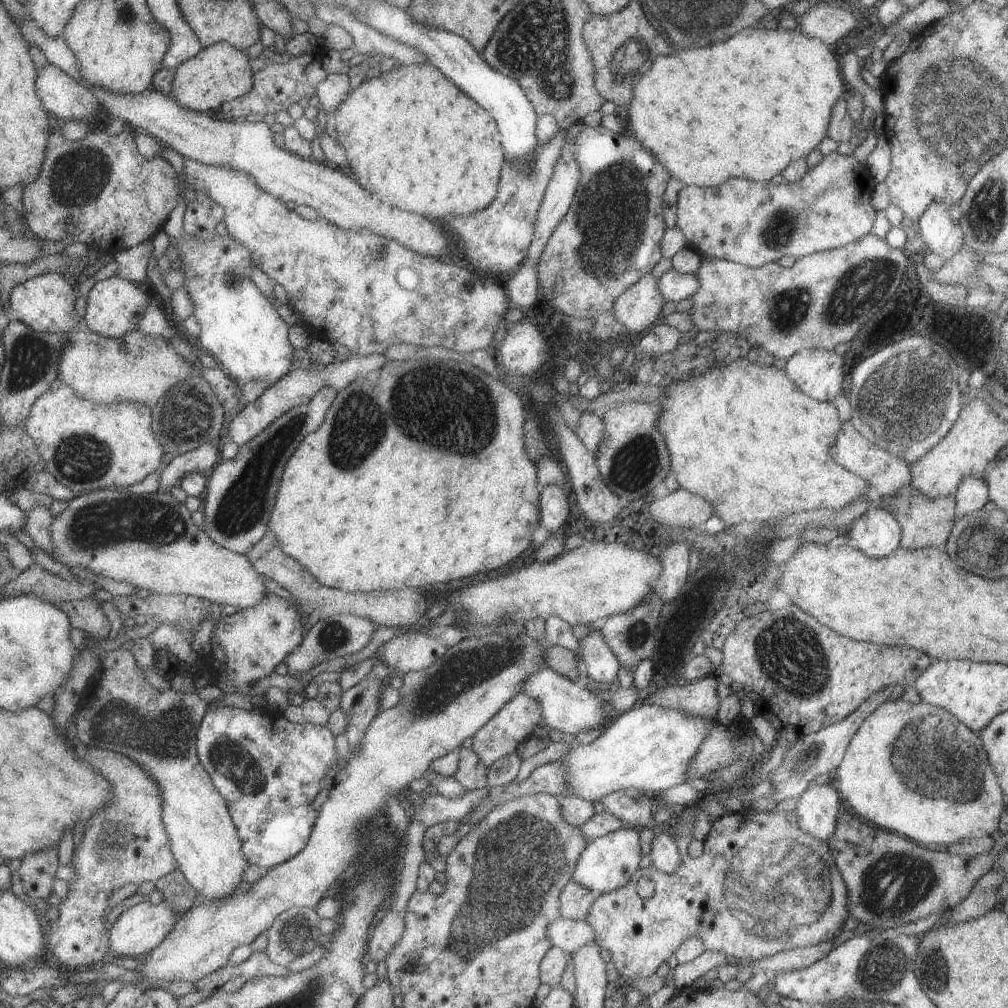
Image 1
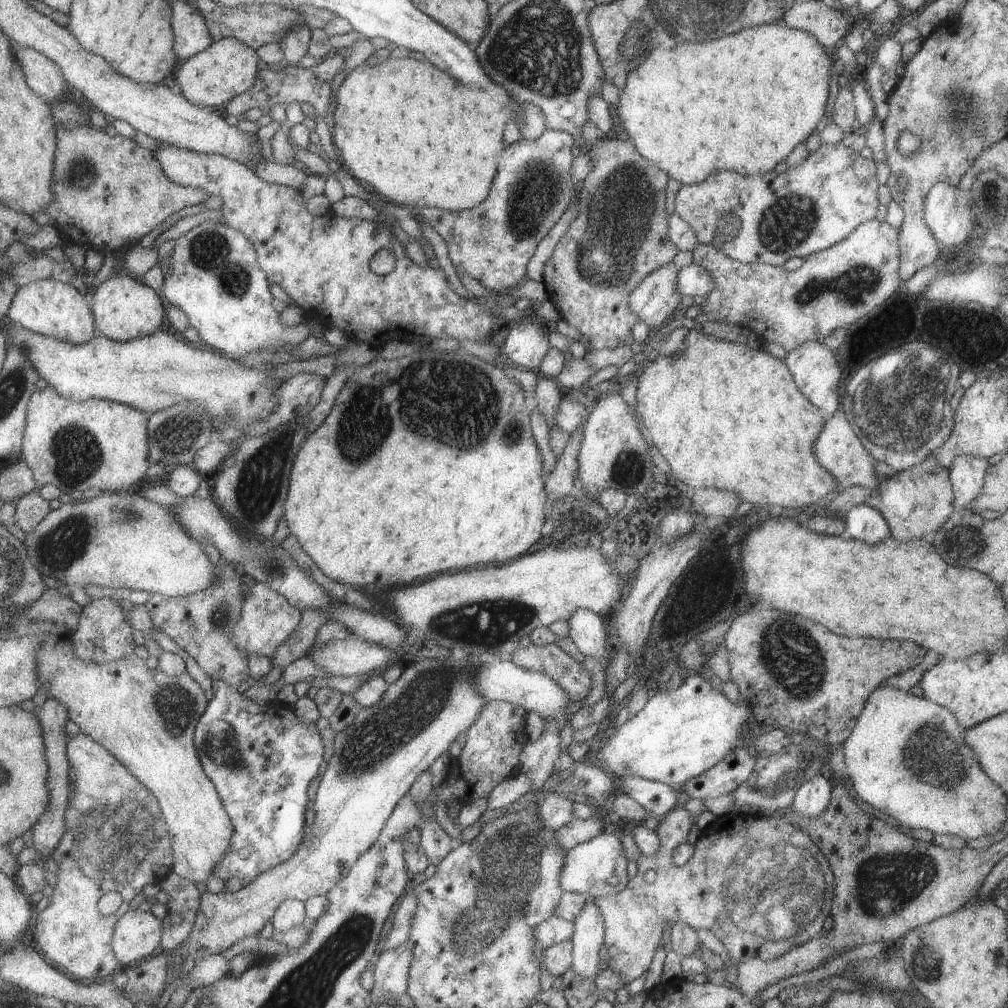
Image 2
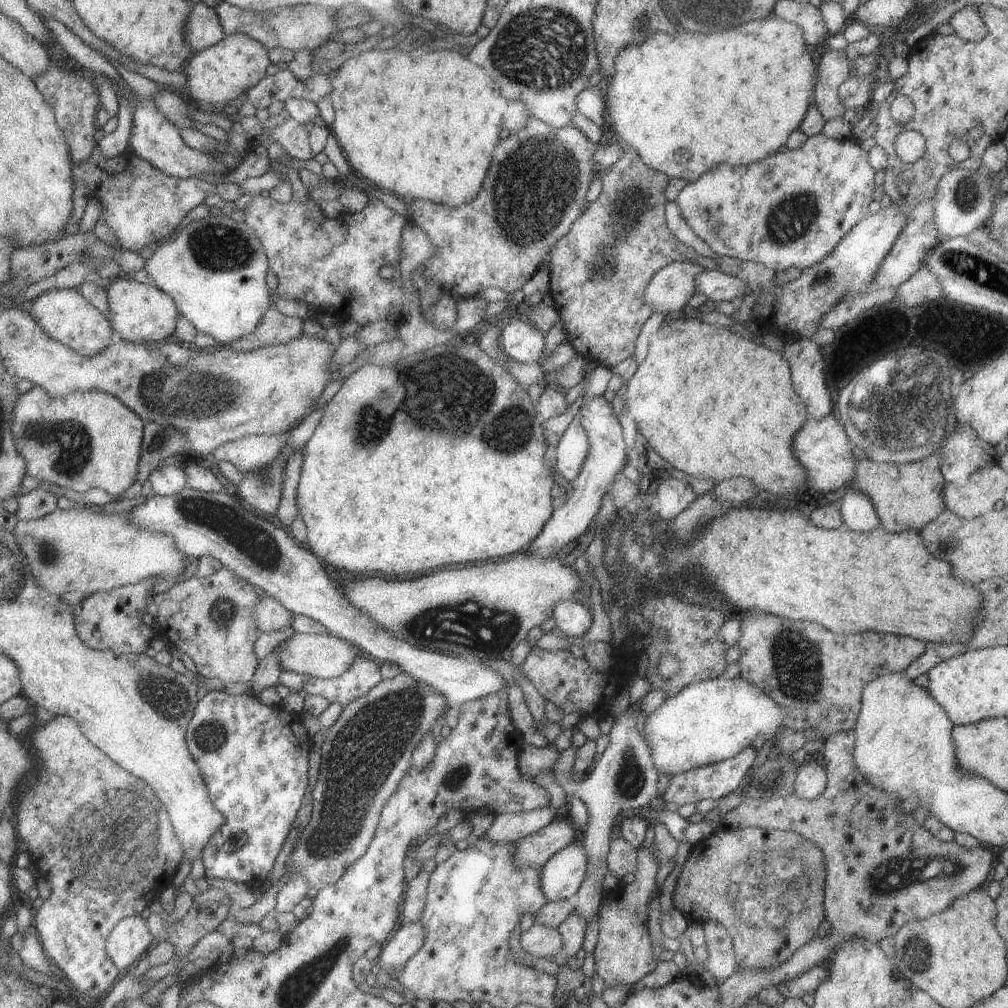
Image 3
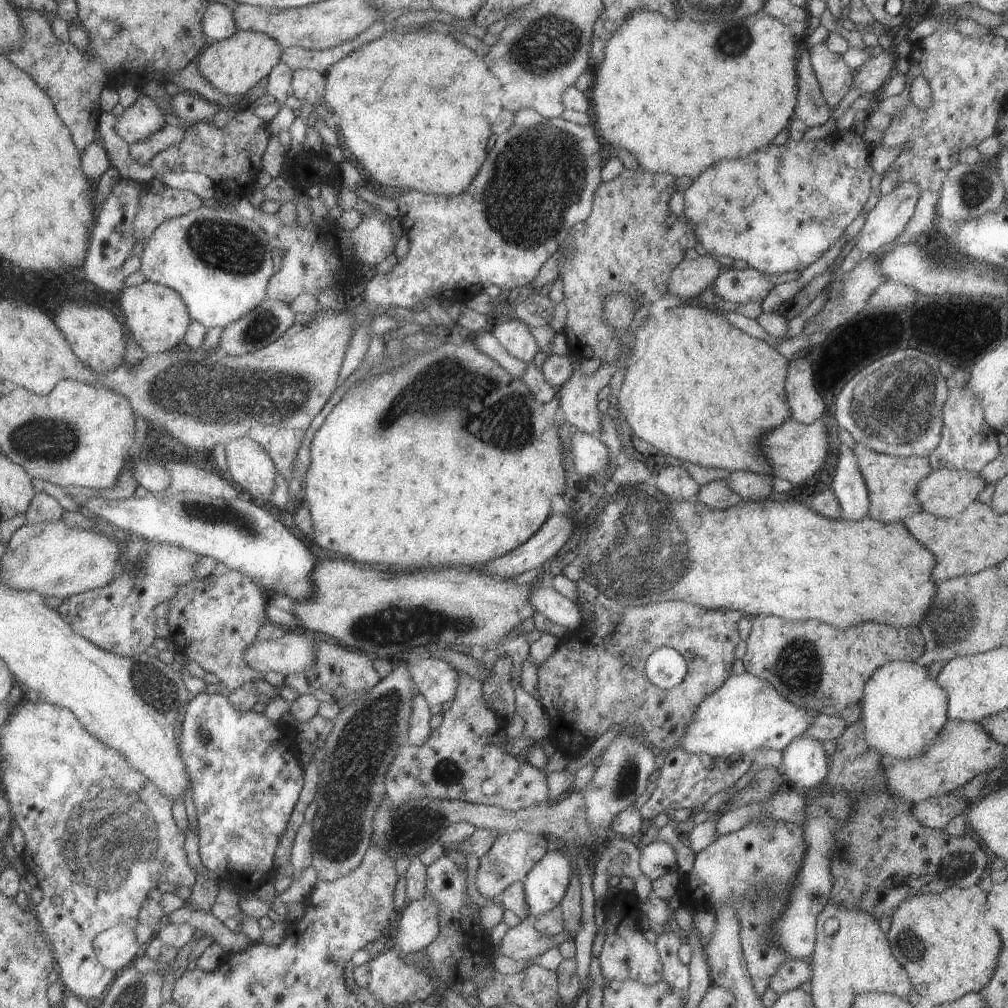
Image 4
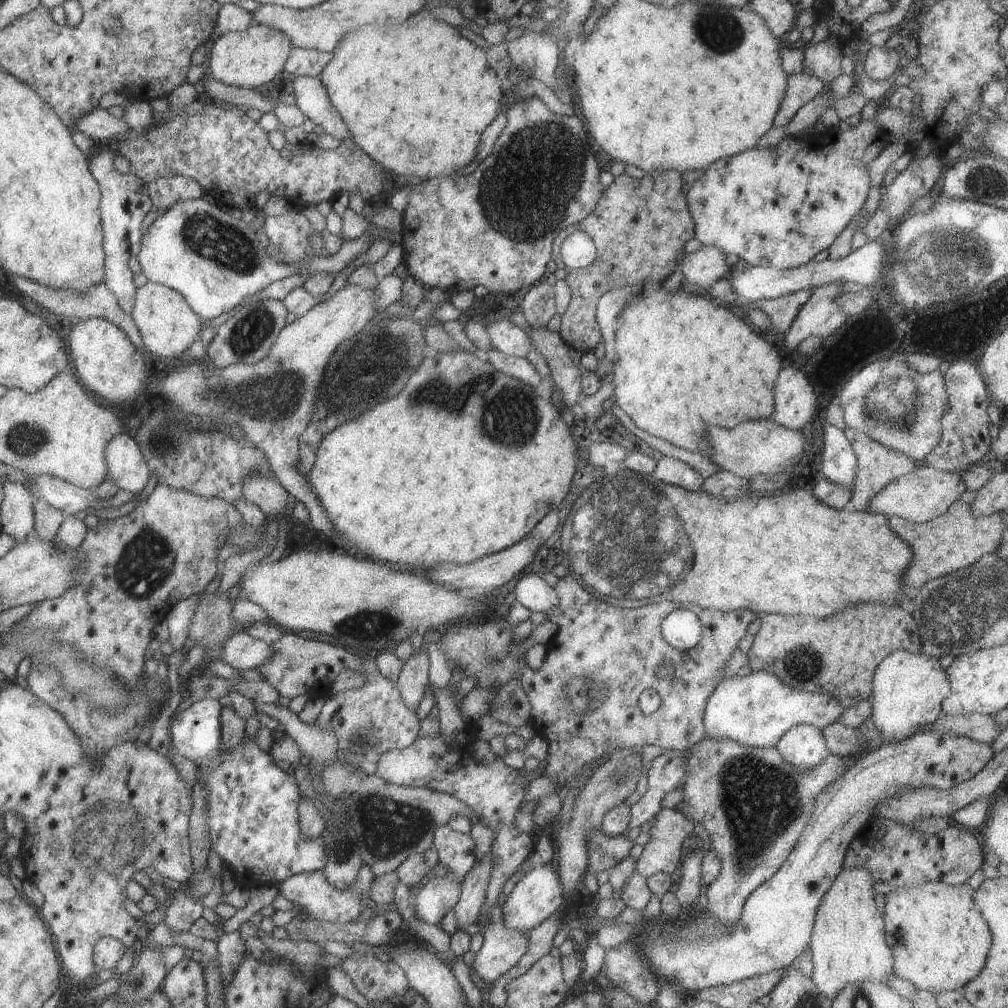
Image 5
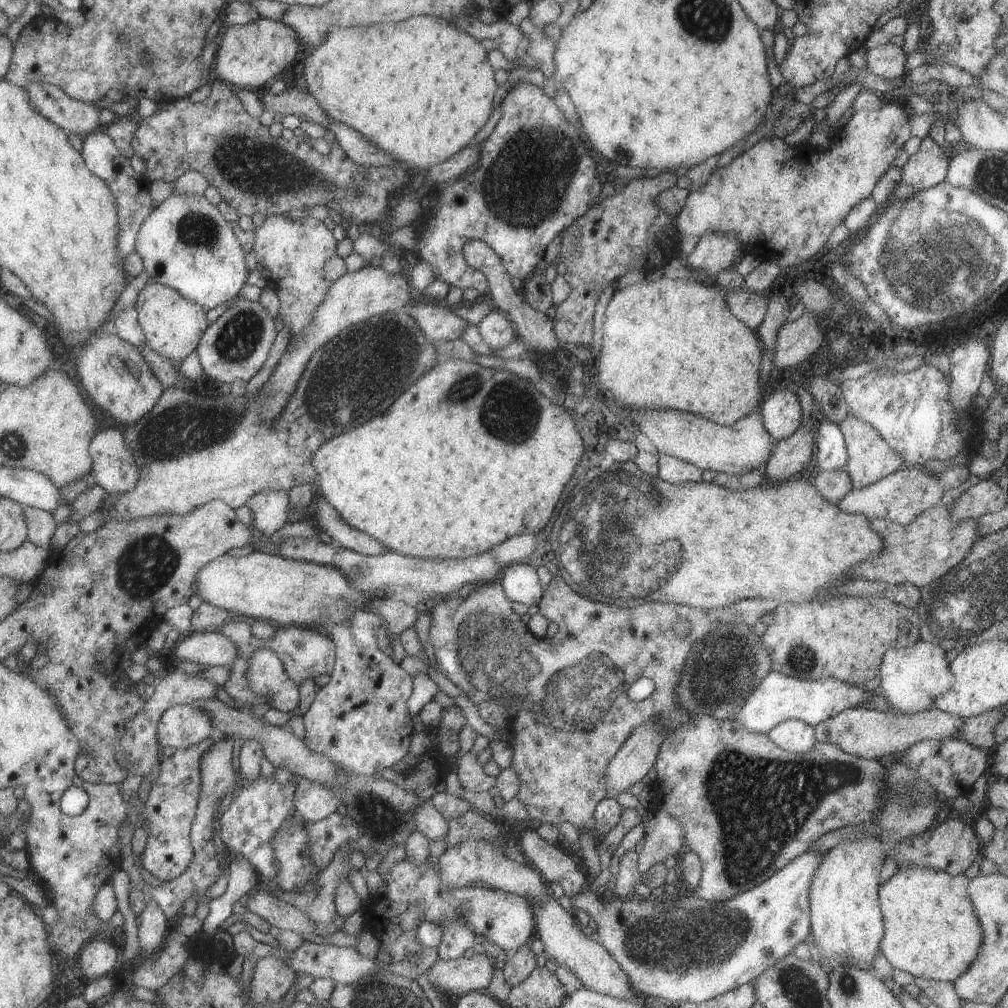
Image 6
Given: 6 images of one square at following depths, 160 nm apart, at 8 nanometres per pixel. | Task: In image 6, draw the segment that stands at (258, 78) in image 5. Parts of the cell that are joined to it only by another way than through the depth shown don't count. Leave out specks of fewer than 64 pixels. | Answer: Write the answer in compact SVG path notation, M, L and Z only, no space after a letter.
M260 16L255 22L231 25L226 27L214 53L213 77L233 86L243 86L244 89L261 90L265 82L299 61L301 48L296 32L283 21Z

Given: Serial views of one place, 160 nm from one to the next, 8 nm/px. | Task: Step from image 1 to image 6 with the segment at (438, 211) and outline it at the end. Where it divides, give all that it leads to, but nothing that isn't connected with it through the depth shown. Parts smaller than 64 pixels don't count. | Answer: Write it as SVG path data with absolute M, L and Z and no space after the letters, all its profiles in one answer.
M419 15L409 17L403 22L395 22L395 24L374 24L364 27L339 27L331 26L327 29L326 37L313 47L313 51L302 57L298 64L302 70L305 81L306 90L313 95L317 104L325 111L329 119L360 132L373 145L377 145L384 153L389 153L399 163L409 167L427 168L444 161L454 152L466 147L468 142L475 136L479 129L487 122L487 118L493 109L493 96L498 87L493 79L493 68L487 61L487 53L480 41L469 34L465 33L461 28L457 28L456 24L449 20L431 15Z

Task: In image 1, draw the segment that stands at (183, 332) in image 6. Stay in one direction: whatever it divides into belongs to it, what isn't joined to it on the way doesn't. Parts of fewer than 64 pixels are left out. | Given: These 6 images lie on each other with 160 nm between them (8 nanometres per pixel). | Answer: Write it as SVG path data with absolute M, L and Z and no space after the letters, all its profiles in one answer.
M117 275L96 281L86 295L86 308L82 317L84 327L104 337L119 338L127 331L137 329L148 303L147 292L142 286Z

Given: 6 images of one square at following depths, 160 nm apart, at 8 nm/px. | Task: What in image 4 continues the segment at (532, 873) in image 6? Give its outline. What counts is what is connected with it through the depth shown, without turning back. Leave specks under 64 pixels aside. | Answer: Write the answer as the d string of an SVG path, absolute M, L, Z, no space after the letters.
M427 892L422 897L409 901L396 922L394 938L389 947L399 953L414 953L424 949L435 940L438 933L438 908L435 899Z

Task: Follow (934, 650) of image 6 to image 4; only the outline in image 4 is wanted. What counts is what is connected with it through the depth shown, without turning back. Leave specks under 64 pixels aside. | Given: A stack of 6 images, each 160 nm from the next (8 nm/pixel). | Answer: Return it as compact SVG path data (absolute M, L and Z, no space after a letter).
M892 660L876 668L863 687L862 723L864 726L864 741L876 750L879 756L903 759L918 757L926 749L941 730L948 719L946 717L947 693L927 673L927 667L918 665L915 661Z

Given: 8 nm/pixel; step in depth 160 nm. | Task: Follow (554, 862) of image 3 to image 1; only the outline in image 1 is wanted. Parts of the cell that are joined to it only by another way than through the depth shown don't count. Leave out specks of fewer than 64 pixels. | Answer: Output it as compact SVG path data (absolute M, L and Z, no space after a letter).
M627 827L617 829L594 838L585 845L575 861L571 880L597 895L611 892L627 884L631 875L638 869L641 857L638 832Z

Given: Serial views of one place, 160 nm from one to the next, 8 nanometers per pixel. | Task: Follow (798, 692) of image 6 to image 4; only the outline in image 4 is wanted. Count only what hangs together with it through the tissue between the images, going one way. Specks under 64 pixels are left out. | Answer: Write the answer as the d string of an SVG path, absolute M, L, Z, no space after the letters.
M744 670L741 674L729 675L715 692L699 703L680 737L679 747L688 753L708 754L713 758L752 754L757 749L779 752L805 732L818 714L815 709L796 708L764 678Z

